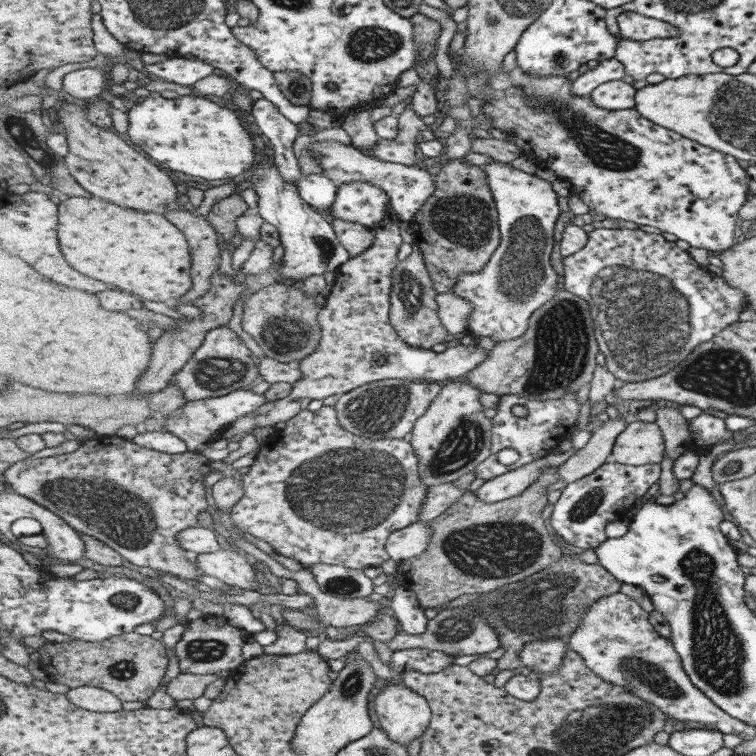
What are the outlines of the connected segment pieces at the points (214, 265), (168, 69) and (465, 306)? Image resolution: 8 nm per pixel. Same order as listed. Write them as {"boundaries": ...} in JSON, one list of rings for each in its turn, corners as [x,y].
{"boundaries":[[[[183,204],[167,208],[164,215],[188,236],[194,258],[191,270],[193,289],[185,297],[179,298],[178,302],[193,304],[193,301],[197,301],[197,298],[201,298],[212,287],[213,273],[217,272],[221,263],[219,236],[207,216],[199,216]]],[[[173,56],[165,61],[147,65],[146,70],[165,81],[188,87],[193,87],[198,80],[219,72],[213,64],[191,56]]],[[[453,292],[438,294],[437,303],[439,303],[441,321],[449,333],[468,334],[470,319],[476,312],[475,305],[469,299]]]]}

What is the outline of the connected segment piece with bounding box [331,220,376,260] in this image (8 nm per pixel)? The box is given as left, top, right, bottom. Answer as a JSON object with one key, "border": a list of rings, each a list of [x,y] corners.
{"border":[[[331,220],[331,224],[337,231],[340,242],[352,255],[352,260],[356,260],[365,250],[371,249],[376,241],[375,229],[372,230],[363,224],[347,220]]]}

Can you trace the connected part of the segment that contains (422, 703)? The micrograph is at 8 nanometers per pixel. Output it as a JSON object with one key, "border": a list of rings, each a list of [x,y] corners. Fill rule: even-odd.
{"border":[[[396,677],[393,681],[383,683],[383,688],[374,700],[374,710],[379,719],[381,729],[396,742],[409,746],[415,738],[423,738],[432,722],[432,707],[424,697],[413,693],[403,682]]]}

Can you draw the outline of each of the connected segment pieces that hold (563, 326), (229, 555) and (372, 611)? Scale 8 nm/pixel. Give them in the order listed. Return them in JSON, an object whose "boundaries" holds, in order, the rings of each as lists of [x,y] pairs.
{"boundaries":[[[[567,289],[559,290],[548,304],[533,314],[525,335],[499,341],[489,351],[489,358],[461,379],[477,385],[483,392],[499,396],[517,394],[543,402],[565,398],[593,382],[597,356],[602,352],[596,331],[591,303]]],[[[221,550],[213,553],[198,553],[197,568],[235,590],[256,590],[254,565],[249,565],[238,552]]],[[[320,589],[315,592],[315,594],[309,594],[309,592],[305,592],[307,595],[313,598],[313,603],[315,606],[314,613],[319,615],[319,619],[323,621],[323,623],[327,623],[327,625],[339,628],[347,628],[350,630],[351,628],[358,627],[362,624],[367,624],[367,622],[371,622],[371,620],[375,620],[377,618],[377,614],[381,612],[381,608],[386,608],[387,600],[373,602],[371,598],[363,597],[356,599],[342,599],[339,597],[334,597],[333,595],[324,593]]]]}

